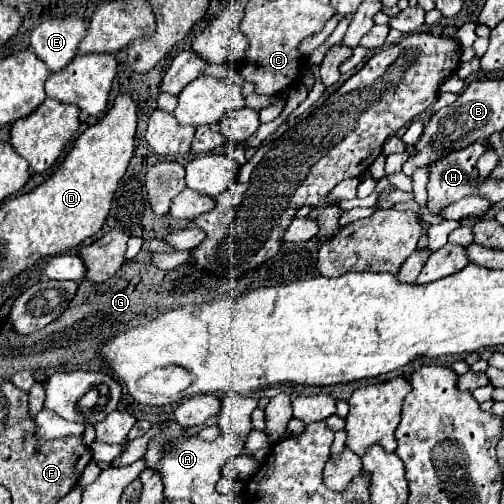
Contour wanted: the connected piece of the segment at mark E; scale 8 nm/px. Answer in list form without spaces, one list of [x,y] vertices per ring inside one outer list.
[[[77,16],[45,20],[31,32],[31,50],[51,72],[61,70],[77,54],[85,30],[85,22]]]

